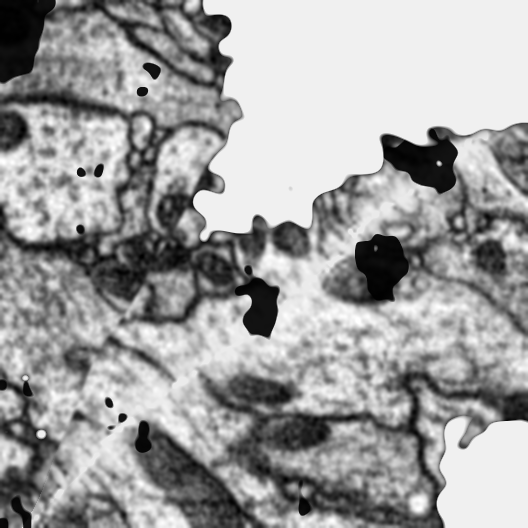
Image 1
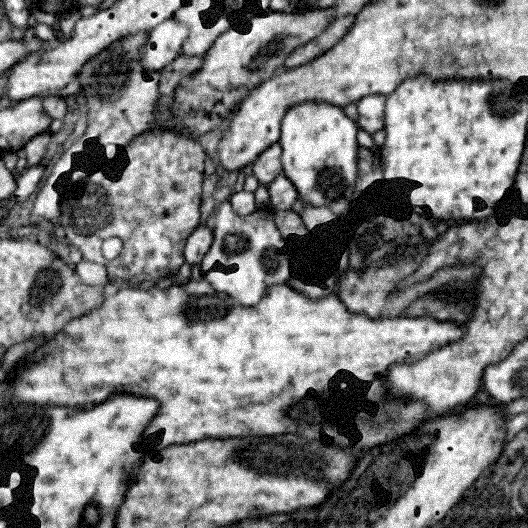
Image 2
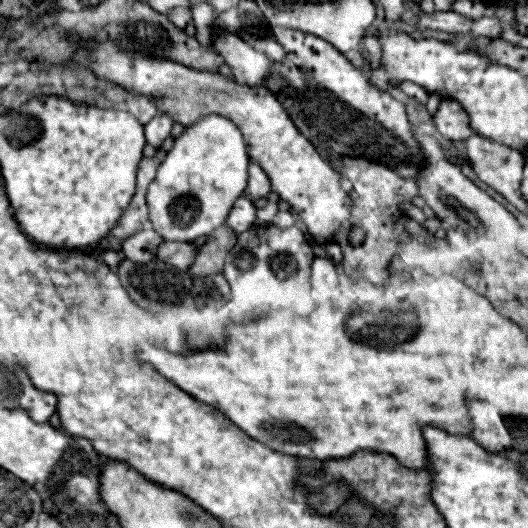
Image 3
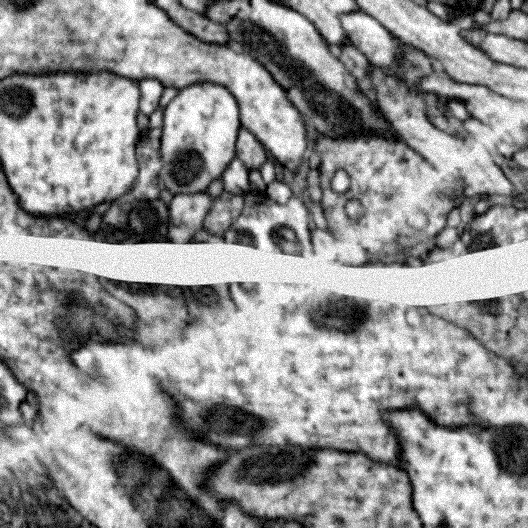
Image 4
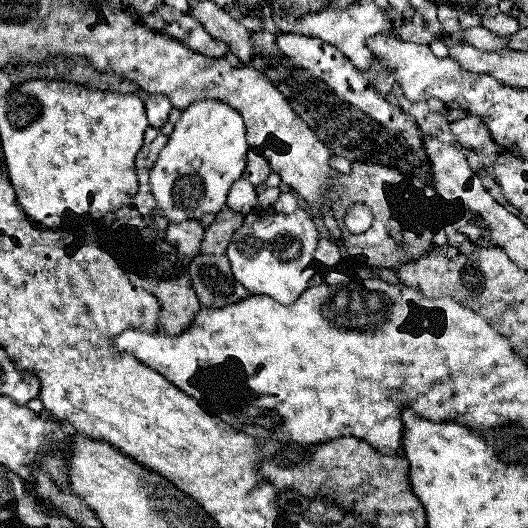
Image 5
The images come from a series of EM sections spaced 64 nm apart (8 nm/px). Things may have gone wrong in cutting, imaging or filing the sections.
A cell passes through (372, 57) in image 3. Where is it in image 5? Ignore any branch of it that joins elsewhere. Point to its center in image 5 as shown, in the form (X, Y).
(384, 82)

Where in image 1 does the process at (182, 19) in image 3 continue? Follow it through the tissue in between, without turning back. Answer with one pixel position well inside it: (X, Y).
(126, 11)

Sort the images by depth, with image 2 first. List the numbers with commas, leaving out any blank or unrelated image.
2, 4, 1, 5, 3

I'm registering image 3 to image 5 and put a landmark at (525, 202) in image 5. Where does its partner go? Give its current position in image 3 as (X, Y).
(506, 189)

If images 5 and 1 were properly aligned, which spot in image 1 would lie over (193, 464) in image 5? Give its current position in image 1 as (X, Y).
(209, 442)

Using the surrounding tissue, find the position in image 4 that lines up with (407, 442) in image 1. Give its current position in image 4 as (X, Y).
(399, 477)

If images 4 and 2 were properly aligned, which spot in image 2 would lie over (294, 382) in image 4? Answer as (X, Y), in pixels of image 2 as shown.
(241, 372)

